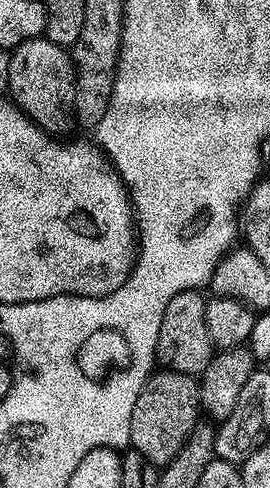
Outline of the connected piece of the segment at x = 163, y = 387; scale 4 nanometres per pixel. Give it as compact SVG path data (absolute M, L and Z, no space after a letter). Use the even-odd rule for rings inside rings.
M170 371L152 372L143 384L141 395L137 395L137 403L133 403L130 448L145 455L152 465L165 466L179 454L200 417L199 382L196 378Z

